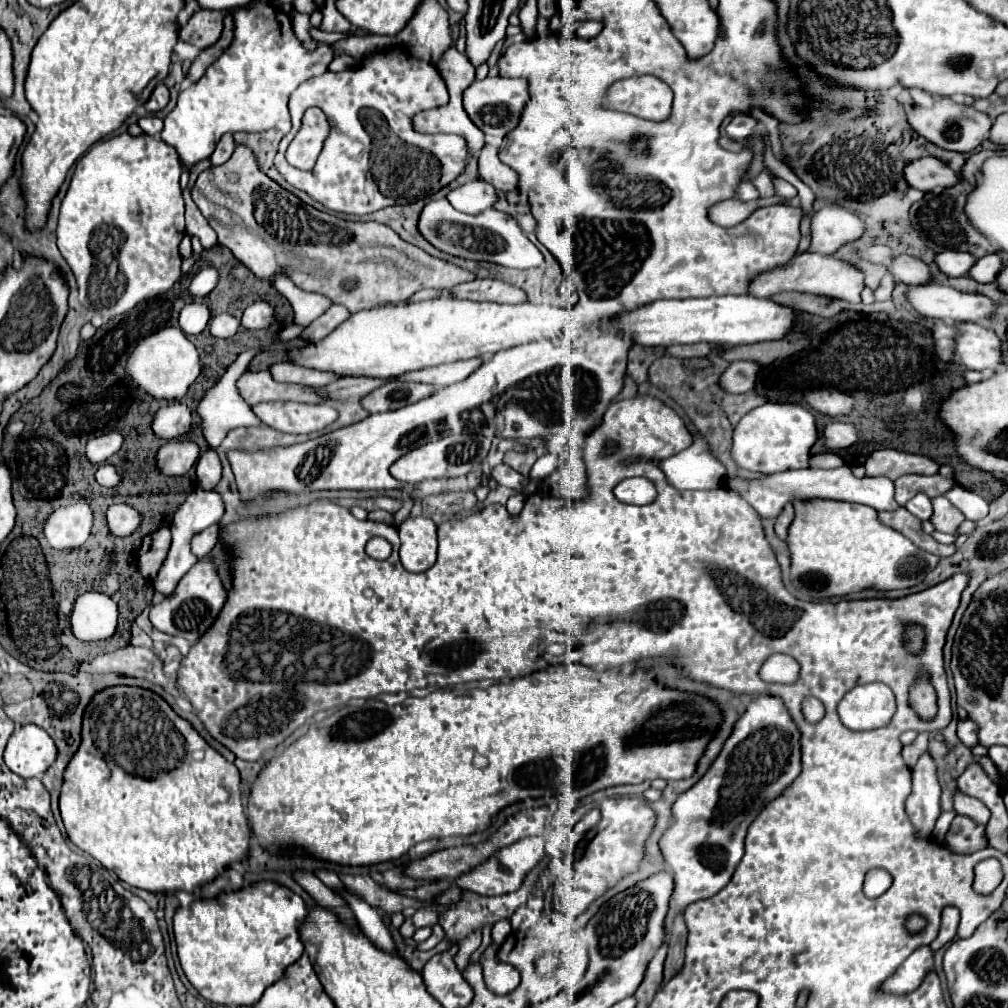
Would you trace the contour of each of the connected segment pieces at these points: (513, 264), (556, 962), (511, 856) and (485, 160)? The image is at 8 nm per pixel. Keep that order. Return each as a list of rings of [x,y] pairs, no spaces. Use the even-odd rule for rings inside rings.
[[[430,200],[418,218],[418,232],[440,252],[450,256],[476,260],[476,262],[494,262],[506,268],[538,268],[544,264],[542,252],[524,236],[518,222],[504,212],[488,208],[480,214],[462,214],[452,204],[442,200]]]
[[[544,954],[544,956],[540,956],[538,960],[536,960],[538,964],[536,964],[536,972],[540,974],[540,976],[548,976],[548,974],[554,974],[554,970],[560,966],[560,958],[556,956],[556,954]]]
[[[532,836],[532,838],[522,838],[506,848],[500,848],[498,852],[494,852],[494,856],[490,856],[488,860],[484,860],[482,864],[478,864],[478,868],[464,872],[456,878],[456,886],[464,888],[464,890],[472,890],[484,896],[500,896],[502,892],[512,892],[516,890],[526,872],[532,870],[544,856],[544,838],[542,836]]]
[[[484,144],[478,158],[478,166],[480,166],[480,178],[490,182],[494,188],[502,192],[518,188],[516,172],[498,160],[498,148],[494,144]]]

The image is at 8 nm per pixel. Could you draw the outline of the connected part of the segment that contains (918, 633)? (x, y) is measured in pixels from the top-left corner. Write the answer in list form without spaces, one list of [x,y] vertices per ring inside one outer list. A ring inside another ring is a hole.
[[[908,628],[906,630],[906,638],[910,642],[910,650],[918,652],[918,648],[922,648],[922,628]]]

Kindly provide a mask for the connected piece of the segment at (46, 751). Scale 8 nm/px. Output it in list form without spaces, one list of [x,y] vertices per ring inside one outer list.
[[[24,724],[8,738],[4,750],[6,766],[22,778],[40,778],[54,762],[54,740],[36,724]]]

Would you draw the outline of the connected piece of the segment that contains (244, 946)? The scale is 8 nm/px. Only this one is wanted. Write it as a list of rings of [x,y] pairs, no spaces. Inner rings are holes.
[[[268,880],[250,884],[234,892],[224,892],[216,898],[196,898],[192,904],[176,908],[172,922],[174,940],[180,966],[188,982],[198,990],[202,998],[214,1004],[256,1004],[262,992],[282,978],[286,966],[290,966],[294,960],[298,960],[298,956],[302,956],[304,948],[298,940],[298,920],[302,920],[302,912],[306,912],[306,904],[298,894],[294,894],[286,886]]]

